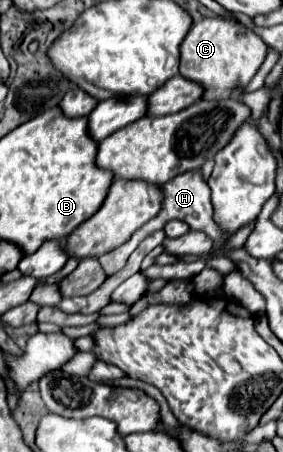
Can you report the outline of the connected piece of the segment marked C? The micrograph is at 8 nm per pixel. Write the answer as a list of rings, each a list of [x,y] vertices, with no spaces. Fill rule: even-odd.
[[[202,19],[192,25],[180,43],[180,75],[204,87],[204,101],[224,101],[236,97],[242,85],[248,85],[266,57],[266,43],[242,23],[228,19]]]

